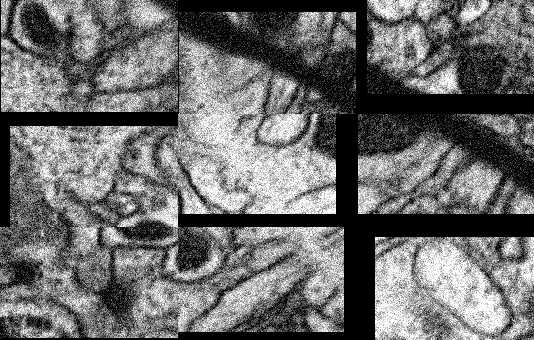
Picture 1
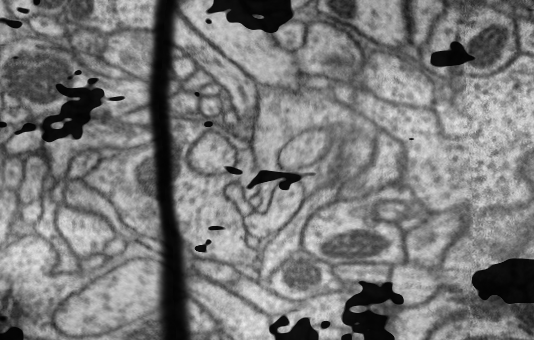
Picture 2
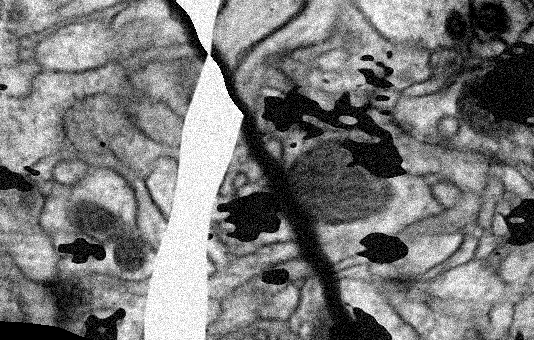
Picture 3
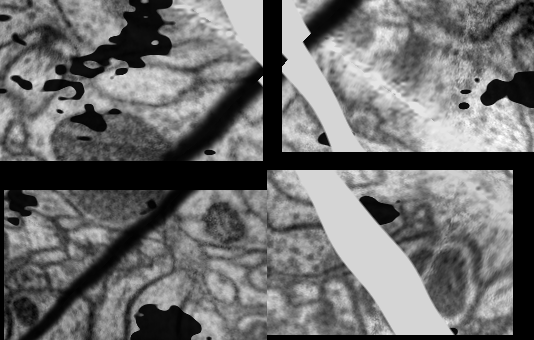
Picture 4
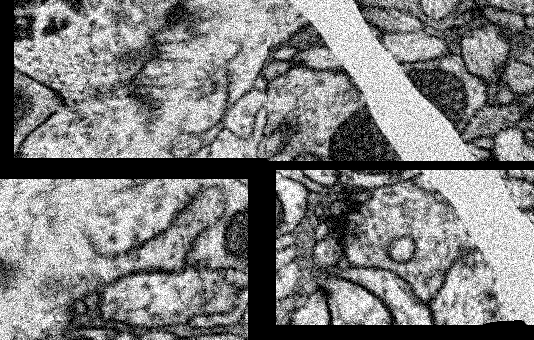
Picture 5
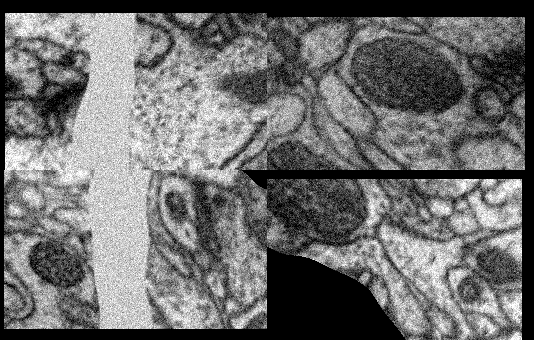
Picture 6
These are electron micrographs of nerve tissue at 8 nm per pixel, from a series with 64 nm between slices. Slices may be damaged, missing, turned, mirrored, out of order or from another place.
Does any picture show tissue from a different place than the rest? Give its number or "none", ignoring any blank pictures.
none

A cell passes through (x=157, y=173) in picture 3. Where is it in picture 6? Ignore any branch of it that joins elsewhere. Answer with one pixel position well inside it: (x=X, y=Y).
(x=510, y=214)

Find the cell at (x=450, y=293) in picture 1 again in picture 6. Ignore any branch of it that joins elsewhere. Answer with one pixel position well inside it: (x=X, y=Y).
(x=272, y=115)

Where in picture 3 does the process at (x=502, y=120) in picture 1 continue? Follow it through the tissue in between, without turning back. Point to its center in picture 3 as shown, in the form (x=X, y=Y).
(x=520, y=154)

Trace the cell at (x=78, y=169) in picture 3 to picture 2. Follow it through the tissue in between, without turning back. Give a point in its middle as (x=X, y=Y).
(x=391, y=212)

